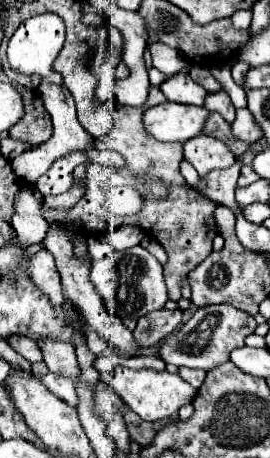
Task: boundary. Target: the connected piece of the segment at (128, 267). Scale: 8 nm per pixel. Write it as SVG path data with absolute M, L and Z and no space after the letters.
M141 245L131 247L127 251L115 251L111 257L93 261L89 279L95 287L95 291L103 297L103 303L111 315L117 319L139 319L151 311L163 309L169 301L165 279L163 279L163 267L161 263Z

